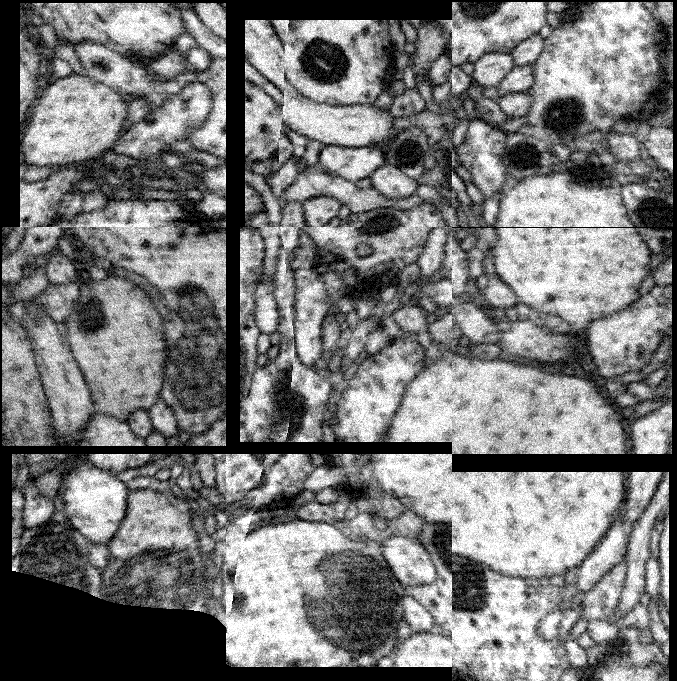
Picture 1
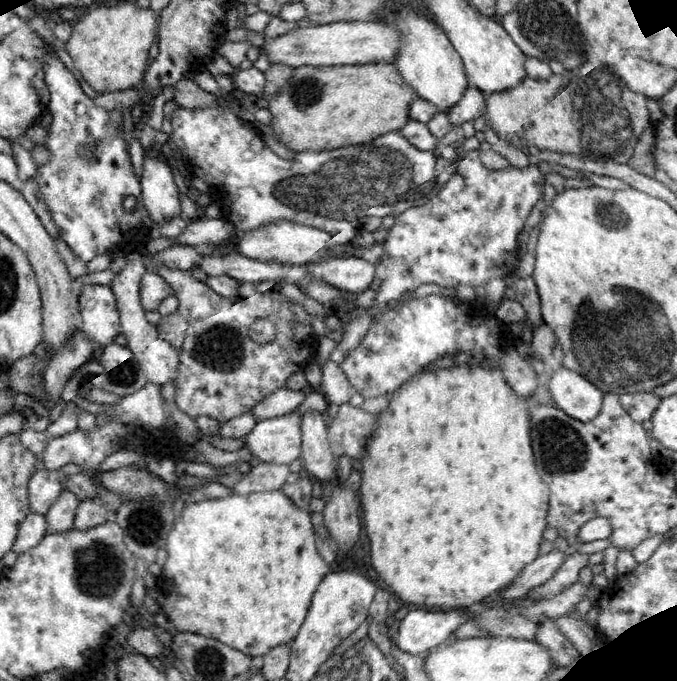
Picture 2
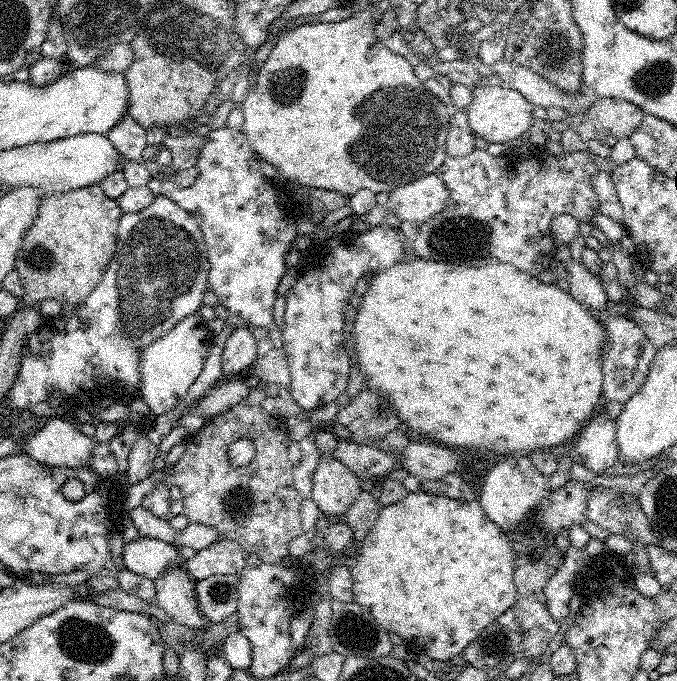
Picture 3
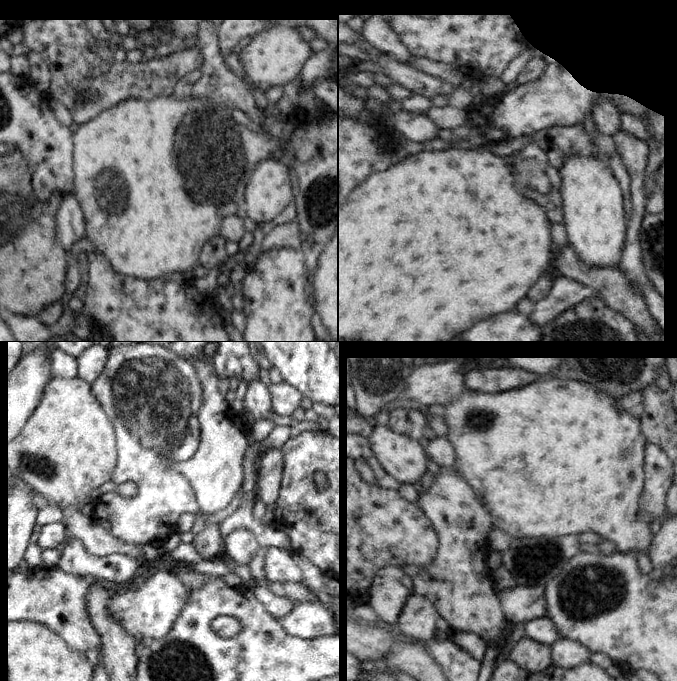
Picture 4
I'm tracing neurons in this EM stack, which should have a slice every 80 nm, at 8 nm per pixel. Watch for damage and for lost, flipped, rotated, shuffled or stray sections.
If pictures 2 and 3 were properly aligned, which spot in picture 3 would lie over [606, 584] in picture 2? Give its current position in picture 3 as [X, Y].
[633, 254]

